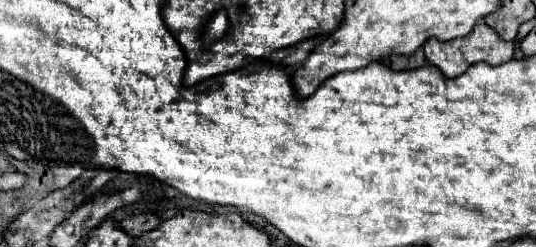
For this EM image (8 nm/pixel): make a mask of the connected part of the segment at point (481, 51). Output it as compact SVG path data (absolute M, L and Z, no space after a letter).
M480 21L472 33L468 37L462 39L452 39L452 41L440 41L436 37L430 37L424 45L424 53L428 63L436 65L442 73L448 73L448 77L460 77L462 73L468 71L468 67L472 67L474 63L490 63L490 65L500 65L512 59L514 55L514 43L512 41L504 41L502 37L498 37L498 33L488 27L484 21Z

